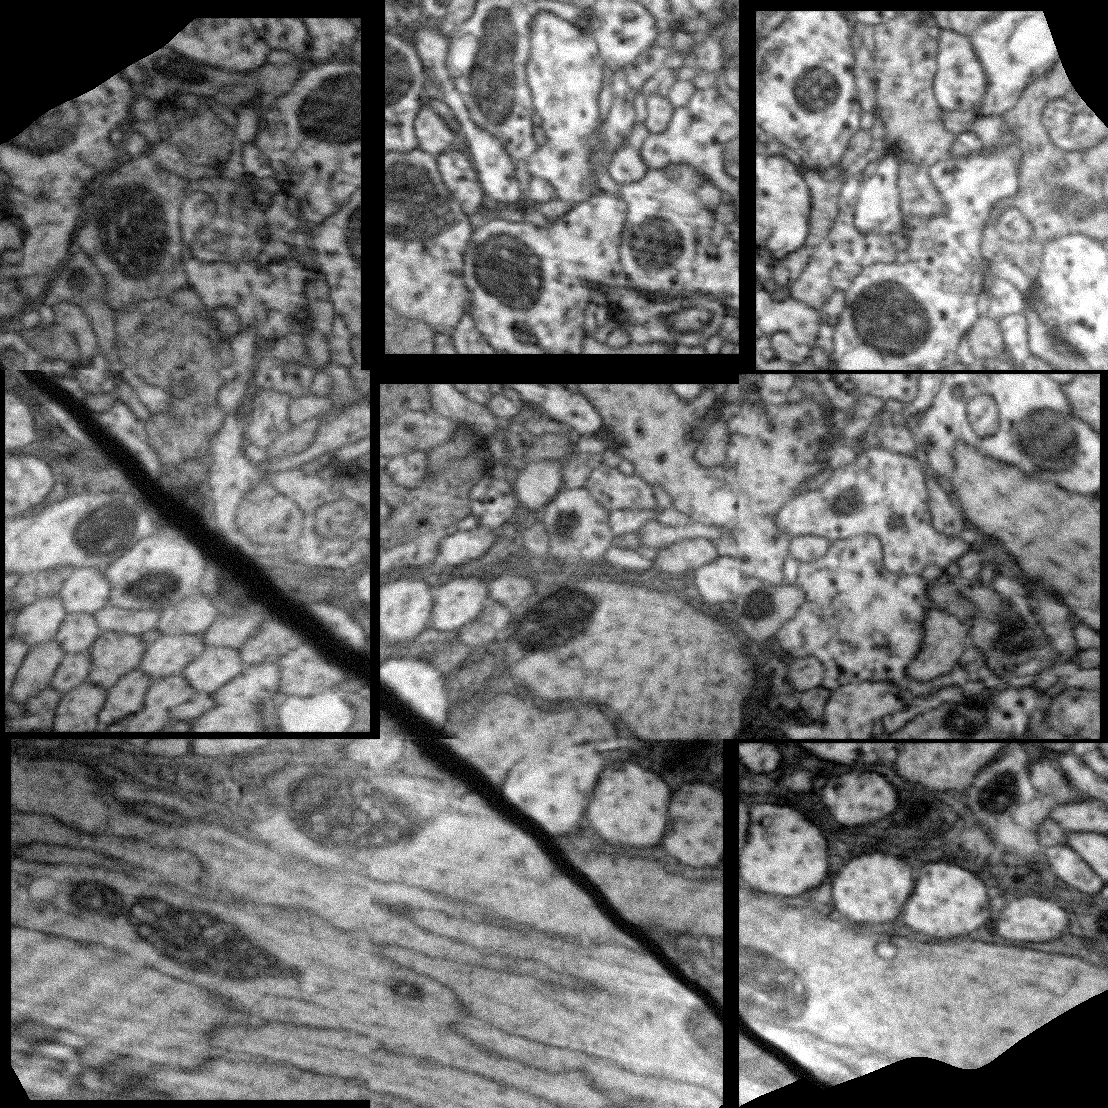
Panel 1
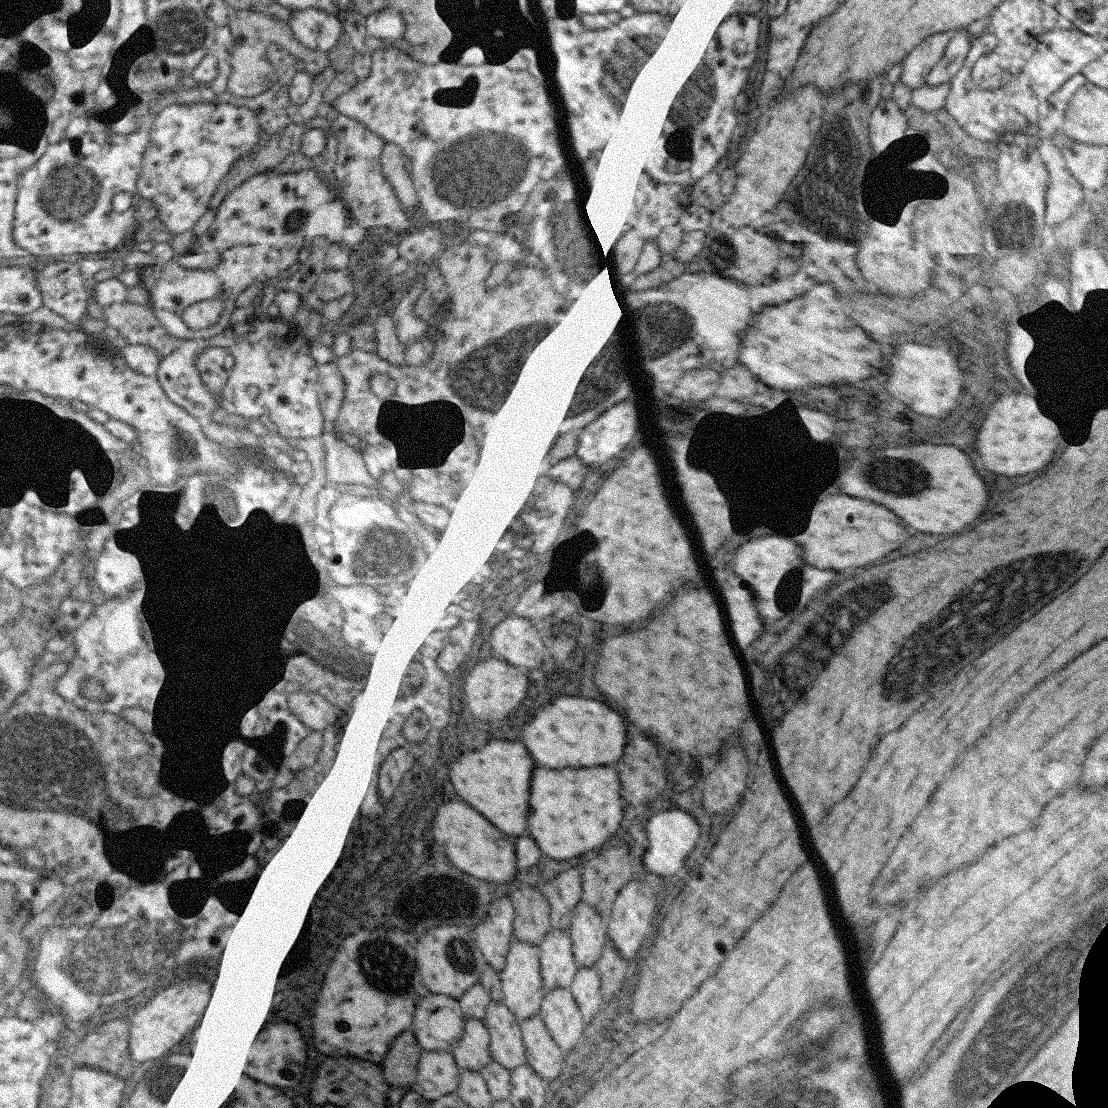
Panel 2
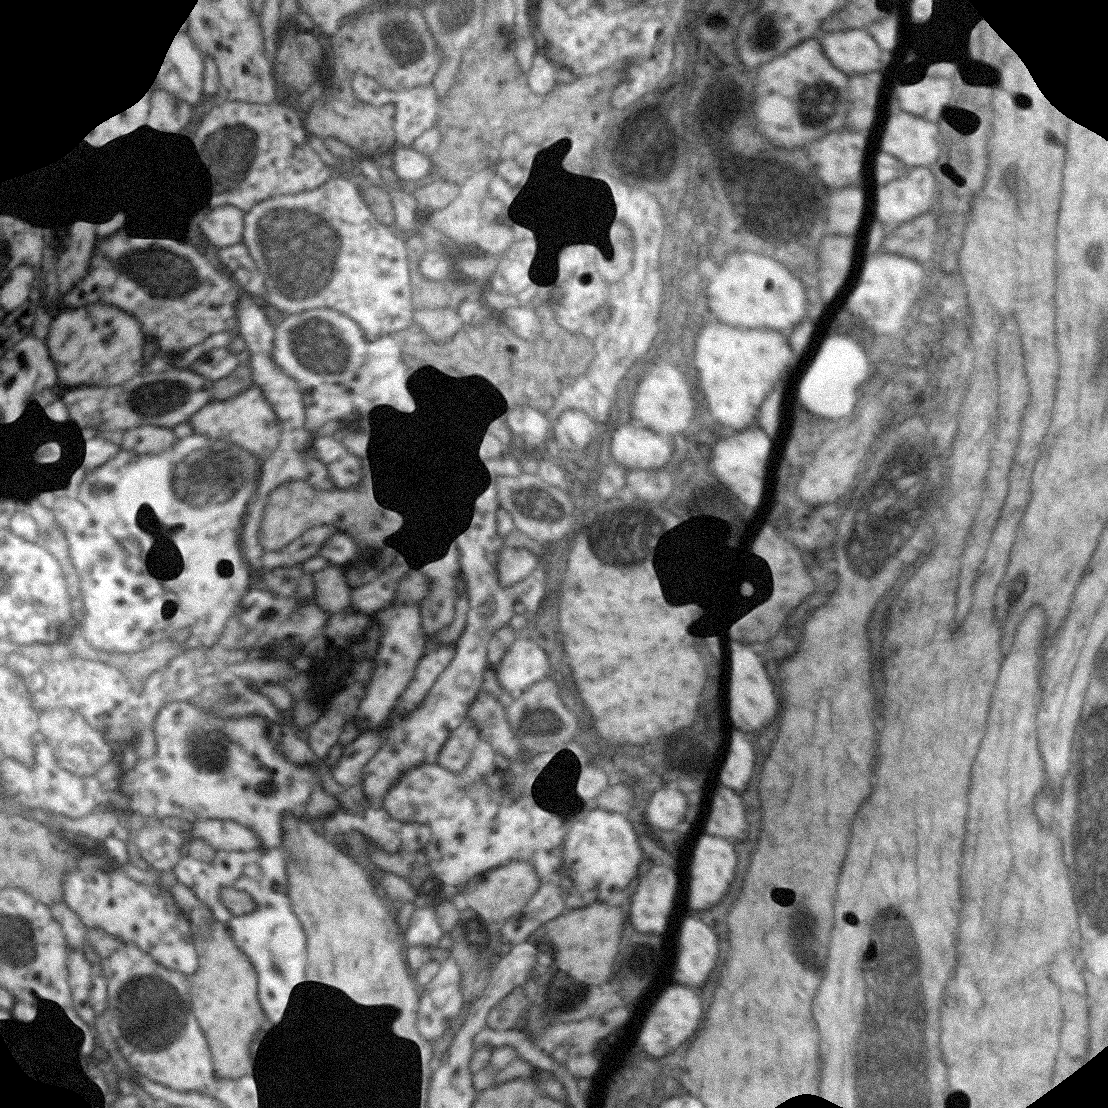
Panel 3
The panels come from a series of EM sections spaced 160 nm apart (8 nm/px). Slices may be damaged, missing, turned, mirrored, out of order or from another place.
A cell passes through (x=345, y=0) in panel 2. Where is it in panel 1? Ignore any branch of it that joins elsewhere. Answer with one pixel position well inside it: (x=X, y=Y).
(x=1015, y=46)

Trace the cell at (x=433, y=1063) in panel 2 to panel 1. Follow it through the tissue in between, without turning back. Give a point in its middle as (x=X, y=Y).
(x=36, y=621)

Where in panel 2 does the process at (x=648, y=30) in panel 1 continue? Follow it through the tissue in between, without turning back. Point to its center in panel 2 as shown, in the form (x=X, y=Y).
(x=10, y=289)

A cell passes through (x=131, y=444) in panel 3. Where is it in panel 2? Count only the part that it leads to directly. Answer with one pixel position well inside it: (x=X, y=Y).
(x=142, y=359)

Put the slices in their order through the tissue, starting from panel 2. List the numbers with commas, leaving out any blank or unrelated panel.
2, 1, 3

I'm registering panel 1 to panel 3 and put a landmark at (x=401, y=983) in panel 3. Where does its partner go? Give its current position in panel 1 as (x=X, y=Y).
(x=1010, y=558)

